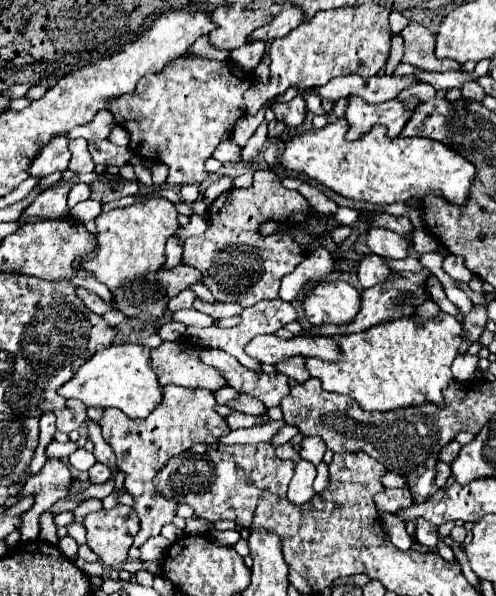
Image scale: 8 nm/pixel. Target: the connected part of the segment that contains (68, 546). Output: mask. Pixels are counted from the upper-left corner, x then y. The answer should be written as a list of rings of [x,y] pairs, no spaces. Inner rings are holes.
[[[69,535],[60,539],[57,547],[67,558],[73,558],[76,556],[79,548],[76,541]]]

